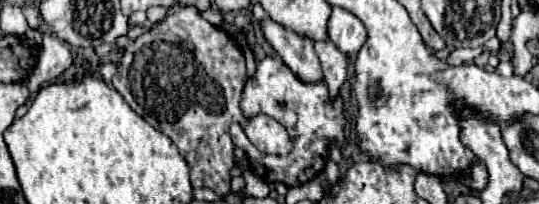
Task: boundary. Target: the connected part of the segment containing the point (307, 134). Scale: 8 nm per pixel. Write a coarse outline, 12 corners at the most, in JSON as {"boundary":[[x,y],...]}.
{"boundary":[[275,56],[247,78],[241,112],[267,114],[293,140],[263,154],[231,124],[233,144],[267,184],[301,186],[345,146],[343,100]]}

